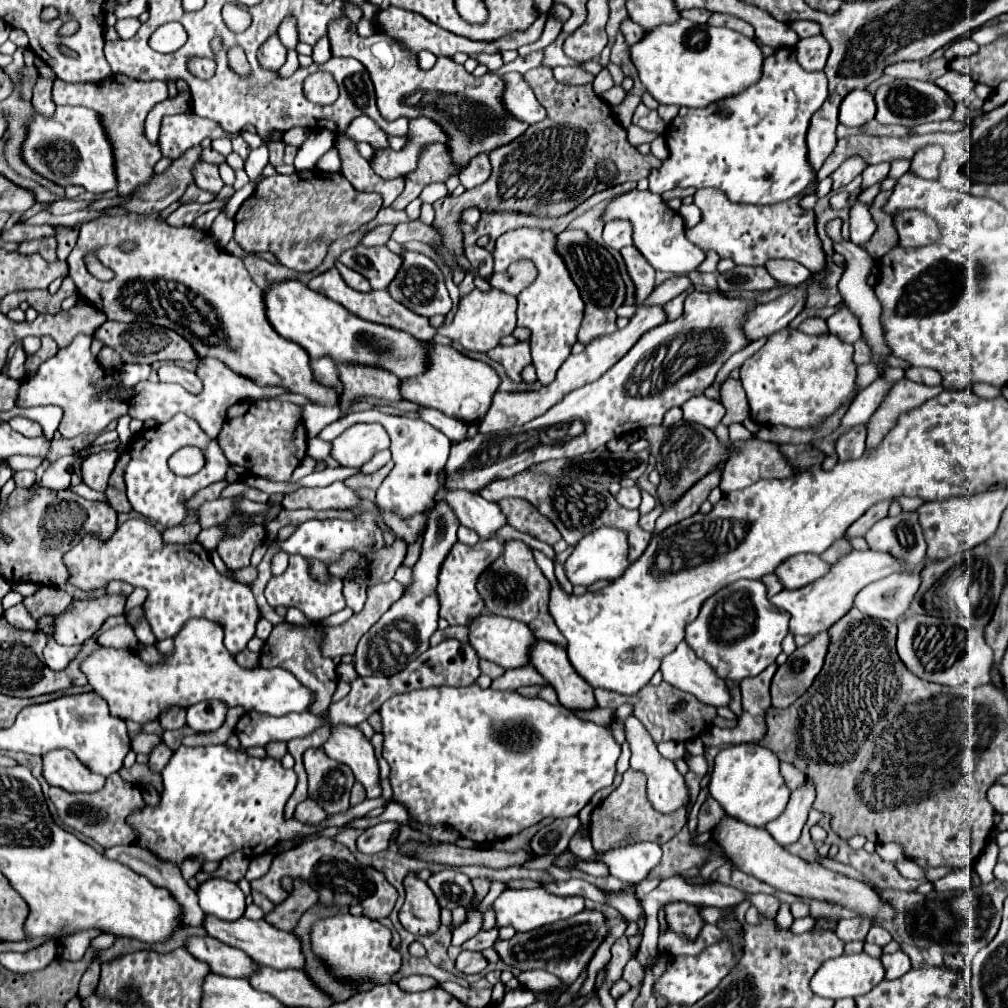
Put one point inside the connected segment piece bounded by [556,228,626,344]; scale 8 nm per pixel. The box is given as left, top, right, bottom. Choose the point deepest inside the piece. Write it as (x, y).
(596, 274)

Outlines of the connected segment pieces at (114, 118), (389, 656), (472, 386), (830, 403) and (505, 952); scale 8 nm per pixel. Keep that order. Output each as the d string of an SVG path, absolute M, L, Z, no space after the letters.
M112 74L110 78L102 82L86 82L86 84L70 84L64 80L56 80L52 88L52 100L56 106L64 104L80 104L86 106L94 112L100 114L100 122L104 124L106 136L112 144L112 154L114 154L114 170L116 170L116 192L120 196L128 194L136 184L150 180L152 178L152 168L154 164L162 158L160 146L152 144L146 134L144 134L144 120L148 112L168 98L168 86L162 80L134 80L124 74Z
M438 502L436 508L428 514L428 528L424 534L422 556L414 566L414 584L404 592L404 596L392 604L392 608L364 634L358 642L354 662L360 676L392 676L404 670L416 656L428 648L428 638L438 628L438 600L436 600L436 576L444 556L448 556L452 544L456 542L456 530L460 522L448 504Z
M426 342L426 372L416 378L400 380L400 394L404 400L432 406L452 418L464 420L464 422L480 422L484 418L484 412L488 412L488 404L492 402L492 396L500 384L498 374L484 362L472 360L452 346Z
M790 328L784 332L768 338L768 346L760 348L740 368L740 380L750 402L750 418L760 426L782 424L788 428L816 430L824 418L852 404L856 398L854 348L832 334L808 336Z
M584 910L568 920L548 924L530 932L514 934L510 940L496 940L494 950L500 960L516 970L546 970L554 976L560 976L566 984L572 984L590 964L596 948L608 936L608 920L598 910Z

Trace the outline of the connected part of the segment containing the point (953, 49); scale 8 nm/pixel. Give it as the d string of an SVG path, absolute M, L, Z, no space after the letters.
M966 36L966 38L958 38L958 40L954 40L948 48L946 48L946 52L944 52L944 58L946 60L954 60L954 58L968 58L968 56L972 56L972 54L976 54L978 52L978 44L972 44L972 38L970 36Z

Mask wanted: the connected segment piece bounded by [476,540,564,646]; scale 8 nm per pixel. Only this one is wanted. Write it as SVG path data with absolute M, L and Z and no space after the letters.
M506 540L502 556L496 558L480 574L476 588L490 614L524 622L538 640L548 640L548 642L556 642L556 644L564 646L564 636L560 636L560 630L556 628L554 620L548 616L548 596L550 596L548 580L542 574L542 570L538 568L532 550L528 550L528 546L524 542Z

